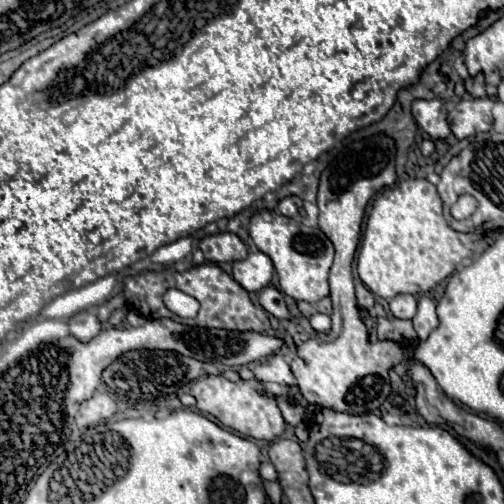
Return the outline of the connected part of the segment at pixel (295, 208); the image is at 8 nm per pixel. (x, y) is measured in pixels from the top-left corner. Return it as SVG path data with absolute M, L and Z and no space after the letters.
M288 196L288 198L280 200L280 202L278 202L280 214L284 214L284 216L296 216L296 214L300 212L300 204L298 204L296 200L298 200L296 196Z

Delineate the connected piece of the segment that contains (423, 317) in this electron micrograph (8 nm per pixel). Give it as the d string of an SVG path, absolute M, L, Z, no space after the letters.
M420 298L418 300L418 312L416 316L412 318L414 322L414 328L418 332L418 338L420 340L426 340L430 336L430 332L434 328L438 328L438 316L436 316L436 306L430 298Z

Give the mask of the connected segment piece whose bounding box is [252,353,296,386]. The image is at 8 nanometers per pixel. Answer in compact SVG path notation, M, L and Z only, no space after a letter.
M280 353L270 356L266 363L254 366L252 372L262 382L278 382L280 386L290 386L296 382L290 366Z

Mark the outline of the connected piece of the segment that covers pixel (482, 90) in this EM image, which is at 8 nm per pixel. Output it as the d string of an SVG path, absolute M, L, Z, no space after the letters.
M476 76L476 78L468 78L468 80L464 80L464 86L466 86L466 90L468 90L472 96L476 96L476 98L484 98L484 96L488 94L482 76Z

